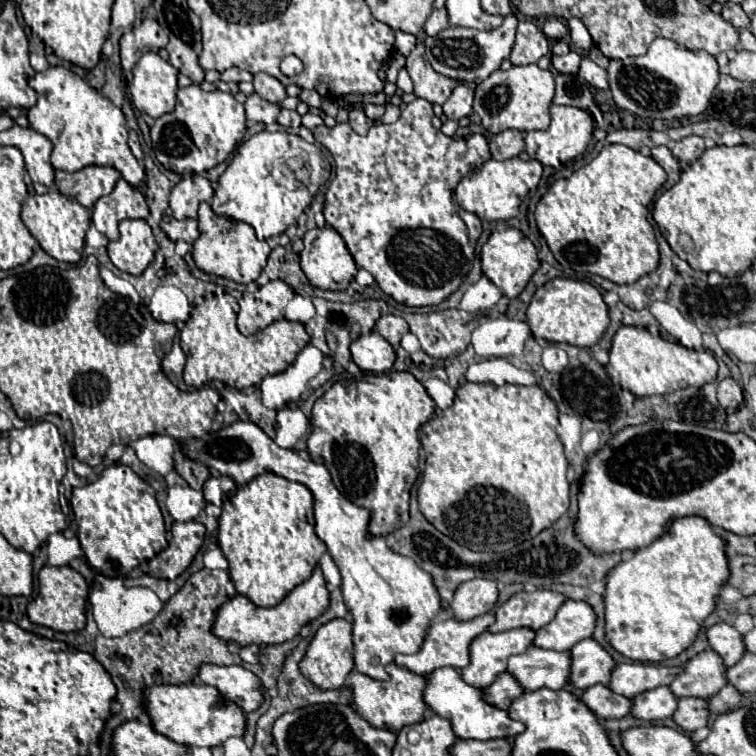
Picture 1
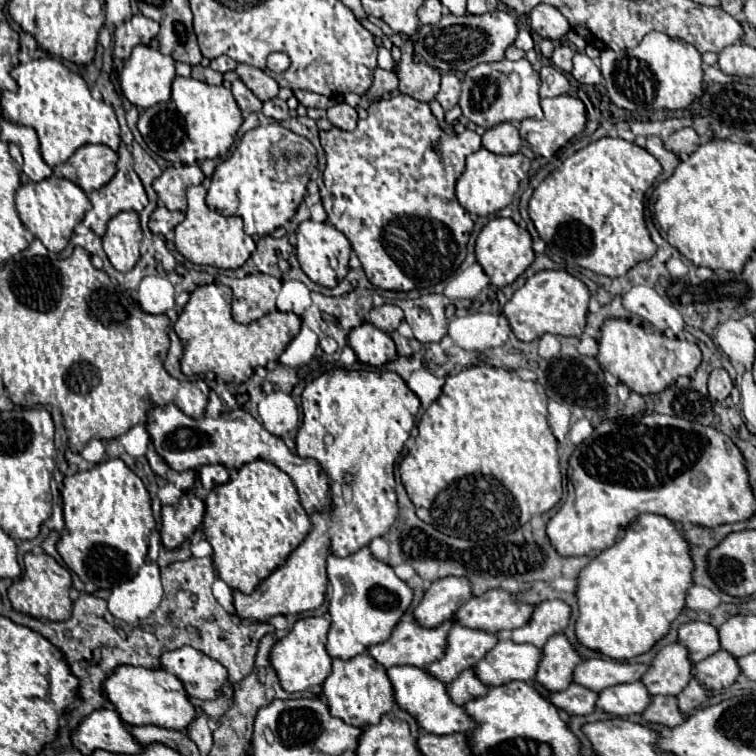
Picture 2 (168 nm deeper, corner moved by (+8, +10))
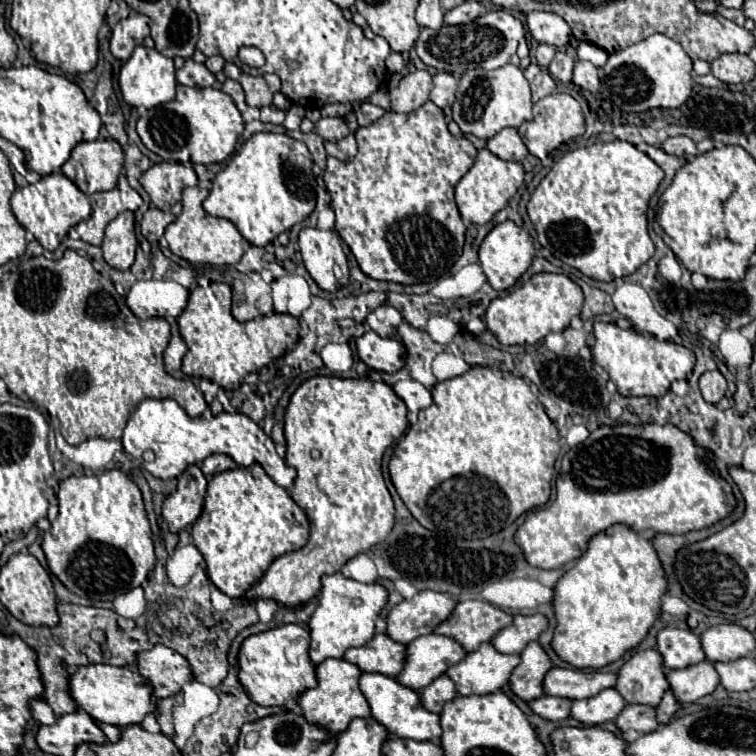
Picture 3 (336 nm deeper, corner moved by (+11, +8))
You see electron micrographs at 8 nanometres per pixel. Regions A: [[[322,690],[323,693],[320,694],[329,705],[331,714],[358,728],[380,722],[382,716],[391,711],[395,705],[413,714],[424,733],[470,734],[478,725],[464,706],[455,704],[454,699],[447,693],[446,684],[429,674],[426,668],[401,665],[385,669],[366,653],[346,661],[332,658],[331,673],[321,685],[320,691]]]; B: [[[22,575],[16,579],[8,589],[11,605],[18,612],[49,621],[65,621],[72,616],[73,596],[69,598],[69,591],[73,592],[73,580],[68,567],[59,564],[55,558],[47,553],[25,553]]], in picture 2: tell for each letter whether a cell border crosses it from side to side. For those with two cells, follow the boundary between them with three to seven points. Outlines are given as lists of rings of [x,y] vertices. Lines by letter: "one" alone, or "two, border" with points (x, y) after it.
A: two, border (387, 669), (387, 677), (394, 690), (394, 702), (396, 704)
B: one

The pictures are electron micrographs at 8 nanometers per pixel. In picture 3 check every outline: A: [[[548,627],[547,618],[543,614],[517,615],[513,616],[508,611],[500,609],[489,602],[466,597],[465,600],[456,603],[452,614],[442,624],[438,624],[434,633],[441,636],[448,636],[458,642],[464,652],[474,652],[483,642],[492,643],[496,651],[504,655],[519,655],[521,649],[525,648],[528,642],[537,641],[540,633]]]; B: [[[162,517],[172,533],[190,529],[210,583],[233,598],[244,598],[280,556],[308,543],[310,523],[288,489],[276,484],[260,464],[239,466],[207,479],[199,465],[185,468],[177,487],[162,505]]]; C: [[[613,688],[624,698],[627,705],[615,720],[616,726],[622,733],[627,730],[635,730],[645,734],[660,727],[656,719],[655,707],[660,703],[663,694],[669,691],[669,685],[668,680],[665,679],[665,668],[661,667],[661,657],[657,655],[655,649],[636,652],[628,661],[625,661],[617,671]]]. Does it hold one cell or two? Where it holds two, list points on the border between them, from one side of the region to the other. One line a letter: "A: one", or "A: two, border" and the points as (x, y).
A: two, border (513, 616), (509, 623), (488, 640)
B: two, border (207, 479), (201, 512), (190, 525), (190, 528)
C: two, border (627, 705), (641, 703), (654, 707)

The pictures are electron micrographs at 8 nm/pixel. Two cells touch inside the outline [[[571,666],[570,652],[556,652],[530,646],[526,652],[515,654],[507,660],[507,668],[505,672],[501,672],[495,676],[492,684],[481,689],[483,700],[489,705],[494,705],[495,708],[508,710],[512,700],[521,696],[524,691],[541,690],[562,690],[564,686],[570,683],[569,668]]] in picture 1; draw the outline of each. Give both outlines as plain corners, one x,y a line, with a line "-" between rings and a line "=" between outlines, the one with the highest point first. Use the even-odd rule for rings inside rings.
530,646
526,652
515,654
507,660
506,671
523,691
562,690
570,683
570,652
556,652
=
507,671
495,676
492,684
481,689
483,700
495,708
508,710
512,700
523,694
523,688
519,686
517,680
508,674

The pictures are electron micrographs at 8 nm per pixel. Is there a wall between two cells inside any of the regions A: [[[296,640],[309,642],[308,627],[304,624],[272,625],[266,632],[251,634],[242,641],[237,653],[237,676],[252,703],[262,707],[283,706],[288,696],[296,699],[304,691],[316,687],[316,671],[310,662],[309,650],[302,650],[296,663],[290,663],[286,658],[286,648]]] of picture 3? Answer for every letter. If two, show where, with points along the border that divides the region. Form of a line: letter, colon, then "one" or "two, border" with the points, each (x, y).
A: one

